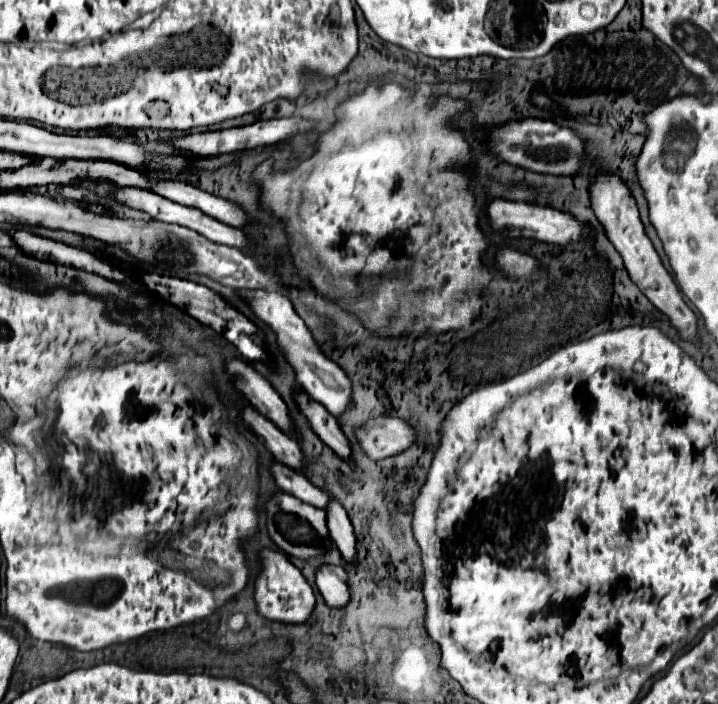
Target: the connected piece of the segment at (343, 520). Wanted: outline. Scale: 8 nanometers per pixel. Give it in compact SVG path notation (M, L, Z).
M335 498L331 500L331 508L325 508L325 512L327 512L327 528L331 530L331 538L341 550L343 560L351 564L355 558L355 534L349 516Z

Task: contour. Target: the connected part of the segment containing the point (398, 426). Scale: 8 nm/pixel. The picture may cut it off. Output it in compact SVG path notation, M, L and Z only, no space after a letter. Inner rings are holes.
M371 418L355 430L355 438L371 460L383 460L409 448L415 440L415 430L399 418Z

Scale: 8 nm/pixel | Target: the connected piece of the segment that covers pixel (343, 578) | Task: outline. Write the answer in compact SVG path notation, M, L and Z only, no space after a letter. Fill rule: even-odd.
M321 566L315 572L315 586L319 588L321 596L329 606L341 608L349 600L347 588L347 574L341 566Z

